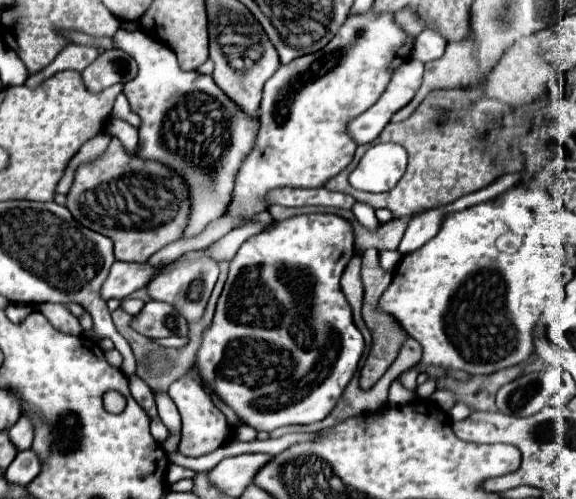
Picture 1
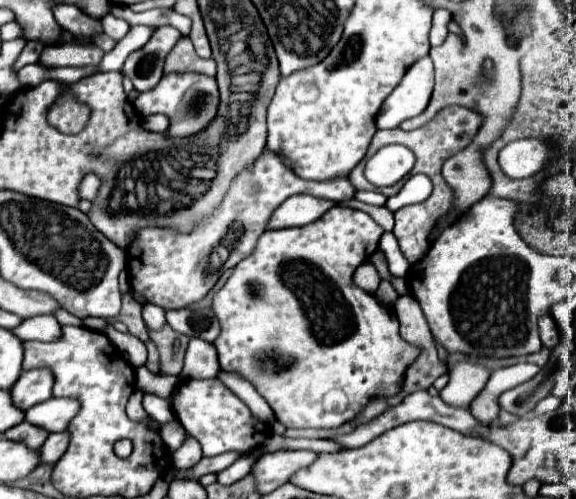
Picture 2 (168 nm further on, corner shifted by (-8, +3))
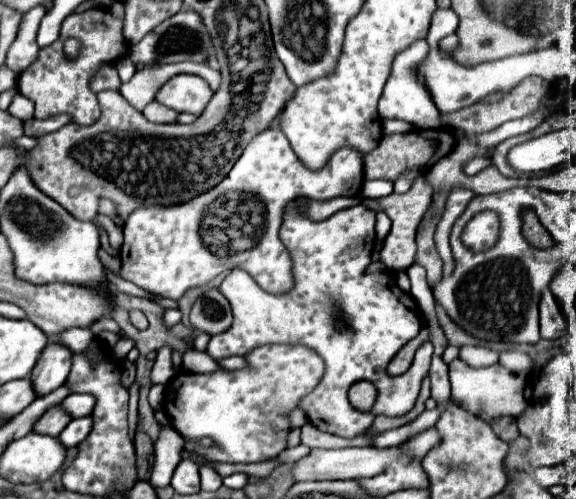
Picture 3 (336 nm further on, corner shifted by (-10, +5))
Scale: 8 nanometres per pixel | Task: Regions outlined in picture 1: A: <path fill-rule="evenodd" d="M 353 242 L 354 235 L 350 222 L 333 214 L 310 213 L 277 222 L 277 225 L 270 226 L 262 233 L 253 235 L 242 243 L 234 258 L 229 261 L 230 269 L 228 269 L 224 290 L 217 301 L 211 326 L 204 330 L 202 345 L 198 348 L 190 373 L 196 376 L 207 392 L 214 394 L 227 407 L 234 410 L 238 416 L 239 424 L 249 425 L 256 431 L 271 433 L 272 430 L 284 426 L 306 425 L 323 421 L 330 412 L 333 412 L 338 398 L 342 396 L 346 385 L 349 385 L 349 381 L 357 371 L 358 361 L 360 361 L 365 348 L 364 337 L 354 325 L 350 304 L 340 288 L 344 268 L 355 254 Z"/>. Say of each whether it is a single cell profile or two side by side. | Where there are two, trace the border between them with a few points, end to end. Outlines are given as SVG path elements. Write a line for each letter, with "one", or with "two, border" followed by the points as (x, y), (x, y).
A: one

